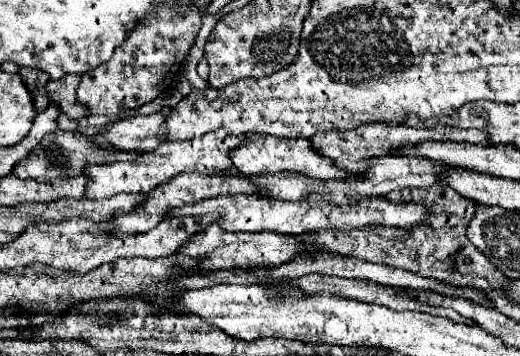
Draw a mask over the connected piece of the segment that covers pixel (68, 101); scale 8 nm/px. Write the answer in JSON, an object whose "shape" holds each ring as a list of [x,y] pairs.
{"shape":[[[68,74],[62,76],[60,80],[48,80],[46,82],[46,92],[50,98],[50,104],[56,104],[68,118],[72,120],[82,120],[88,116],[84,112],[84,106],[76,102],[76,86],[80,82],[80,76]]]}

